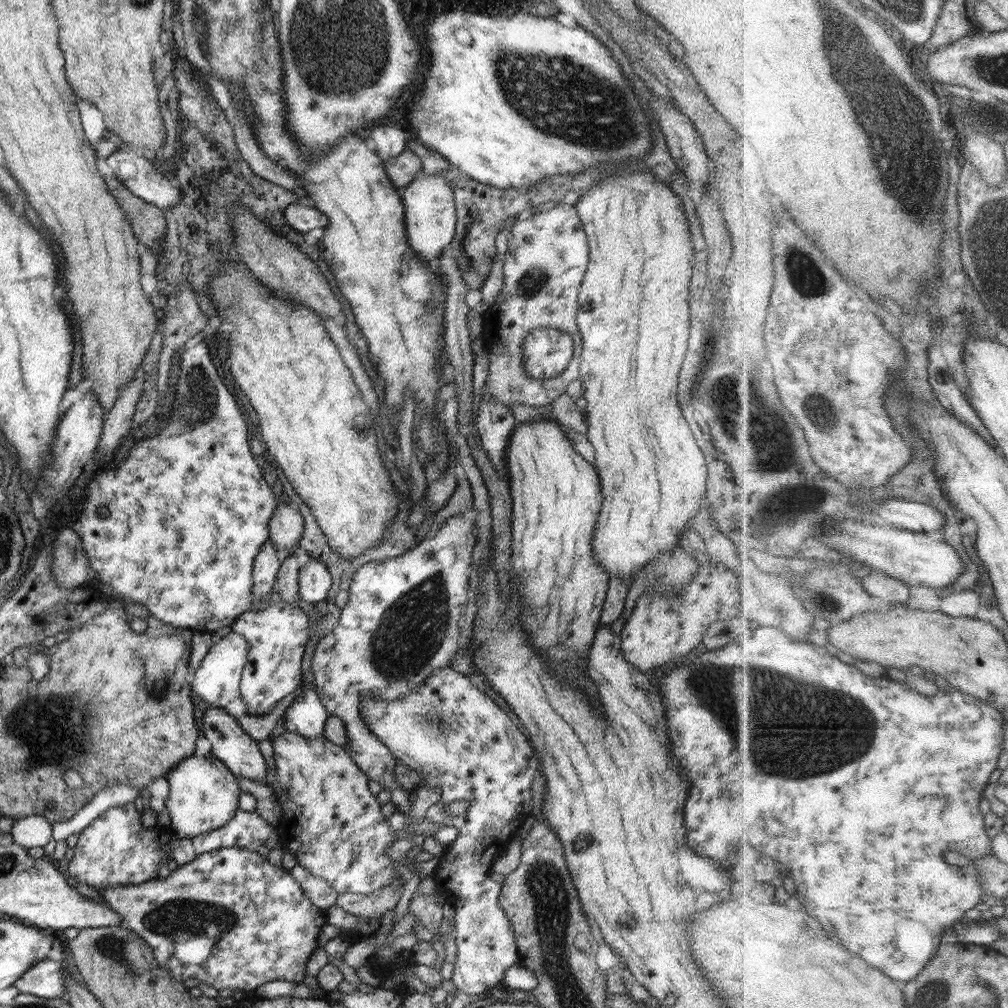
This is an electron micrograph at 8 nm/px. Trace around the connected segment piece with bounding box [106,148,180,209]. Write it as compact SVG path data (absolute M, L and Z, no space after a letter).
M118 148L108 156L106 162L114 170L117 179L122 181L136 196L142 197L142 200L146 200L146 202L161 209L180 202L180 191L167 173L156 170L153 162L148 161L143 156L138 156L133 150Z

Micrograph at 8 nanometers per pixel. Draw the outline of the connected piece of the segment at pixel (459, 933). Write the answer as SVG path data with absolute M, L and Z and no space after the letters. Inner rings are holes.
M452 667L438 668L424 680L422 686L394 702L372 700L364 696L360 700L360 709L369 730L396 755L398 764L406 764L420 776L422 774L424 781L421 785L440 787L440 803L428 808L426 819L443 826L454 826L459 830L456 840L447 846L432 876L437 892L442 894L455 910L453 934L457 950L448 986L475 999L477 995L489 993L494 986L498 986L506 970L520 963L520 952L514 939L516 933L498 903L502 883L493 880L490 873L499 848L506 846L504 842L508 842L518 830L518 824L514 822L528 817L532 812L532 781L538 772L538 759L528 738L512 724L508 714L484 693L475 680L467 674L454 671ZM456 800L468 802L468 809L464 815L450 817L444 811L444 804L448 806Z

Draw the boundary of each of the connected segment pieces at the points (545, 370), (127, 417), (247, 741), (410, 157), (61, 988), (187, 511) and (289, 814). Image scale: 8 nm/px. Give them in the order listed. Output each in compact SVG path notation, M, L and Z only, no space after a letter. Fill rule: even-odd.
M536 328L522 341L524 372L534 380L553 379L572 361L574 339L556 328Z
M142 367L138 368L134 374L134 381L120 388L118 400L103 420L100 444L96 450L100 452L98 460L110 458L132 428L132 416L144 391L146 380L146 372Z
M206 708L207 711L204 715L204 738L208 739L211 744L210 754L217 756L226 767L228 767L234 774L250 778L250 780L264 781L270 763L266 762L264 755L260 752L258 743L248 733L237 724L234 717L227 714L224 708Z
M408 148L402 154L384 161L383 164L388 179L396 188L410 184L422 175L423 171L421 159Z
M44 959L29 968L14 984L22 994L34 995L43 999L64 997L66 986L64 977L68 975L64 961Z
M204 341L185 348L180 362L180 373L178 382L172 386L176 390L176 399L173 403L173 410L170 412L170 420L166 422L166 428L160 429L154 434L139 439L131 448L128 458L111 469L108 466L99 470L86 488L87 500L80 518L74 522L72 529L78 533L82 539L82 547L90 559L90 567L94 570L95 583L103 582L108 587L114 589L118 595L125 595L131 598L134 603L144 605L143 613L149 612L153 615L156 624L170 625L171 627L190 629L194 632L212 633L223 627L234 625L234 622L246 612L250 611L252 590L253 590L253 564L254 558L260 550L262 544L269 538L269 522L272 512L276 510L280 501L276 494L272 492L272 487L266 482L250 448L248 448L248 424L246 416L240 412L236 398L224 386L210 350ZM100 508L108 508L110 514L102 519L98 515Z
M285 731L272 743L274 752L271 766L276 768L273 792L282 810L282 817L275 827L279 847L287 848L296 861L316 878L322 878L338 894L354 893L368 896L388 885L398 883L404 890L405 882L398 878L386 850L396 842L388 819L380 810L376 795L368 789L368 775L356 765L344 747L326 738L306 738L295 732Z

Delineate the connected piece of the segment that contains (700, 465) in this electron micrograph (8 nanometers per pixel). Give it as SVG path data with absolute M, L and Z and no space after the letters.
M630 171L622 175L614 172L610 172L610 174L612 176L606 176L602 182L598 183L600 186L590 188L590 192L586 192L584 196L579 197L575 205L590 248L590 260L588 260L588 268L583 276L582 284L580 284L577 302L576 322L583 340L580 362L578 363L580 364L579 379L585 391L583 397L587 402L584 409L586 422L588 422L587 436L595 448L593 466L600 476L602 496L604 496L594 531L592 531L592 552L594 552L596 562L600 566L604 566L608 580L610 580L610 577L621 577L628 585L631 585L637 576L636 572L640 572L646 564L650 564L658 556L662 556L662 554L666 554L666 552L670 552L670 550L679 546L680 534L684 532L684 528L689 528L690 518L700 510L700 506L704 505L702 496L705 496L706 493L707 464L704 453L698 446L677 401L679 370L687 352L687 340L689 339L691 325L688 300L695 255L691 244L692 232L688 218L684 214L684 208L682 208L682 200L668 186L664 188L664 184L656 182L648 174L632 172L632 178L630 178Z

